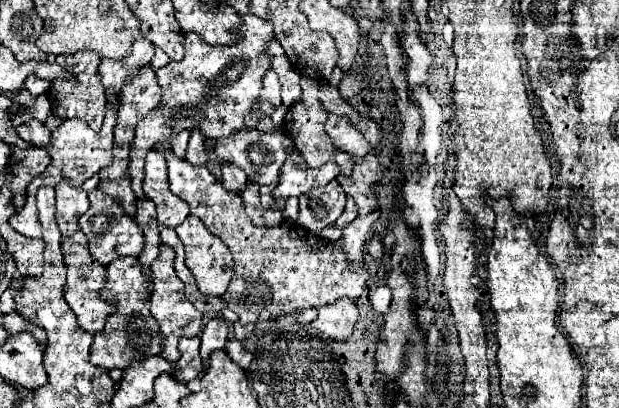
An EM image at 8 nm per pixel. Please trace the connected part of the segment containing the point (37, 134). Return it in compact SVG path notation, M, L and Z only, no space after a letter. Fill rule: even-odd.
M29 120L27 124L19 126L19 128L17 128L17 134L19 134L25 142L29 142L31 146L39 146L39 148L45 148L45 146L49 144L49 140L51 140L51 132L49 132L49 130L45 128L45 124L39 122L39 120Z

